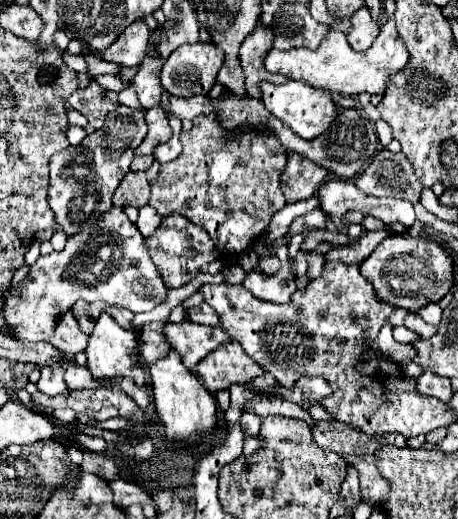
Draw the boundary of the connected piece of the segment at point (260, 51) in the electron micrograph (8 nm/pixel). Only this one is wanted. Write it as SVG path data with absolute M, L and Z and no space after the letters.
M258 24L256 30L240 46L240 64L246 74L246 94L250 98L260 98L260 82L268 80L274 84L288 82L284 74L270 74L264 68L264 52L270 52L274 40L272 26Z

